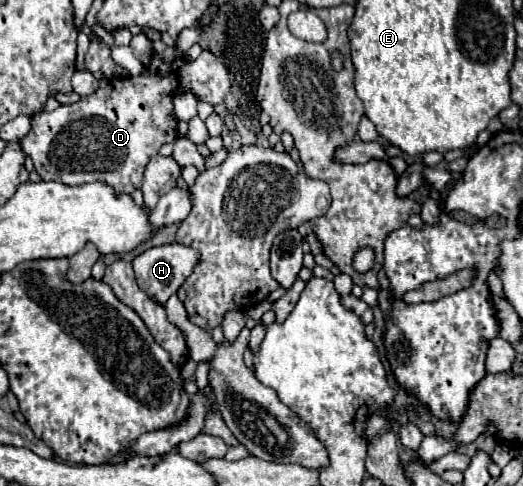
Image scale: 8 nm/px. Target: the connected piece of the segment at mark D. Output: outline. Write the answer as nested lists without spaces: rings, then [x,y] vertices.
[[[145,34],[133,36],[131,48],[135,56],[143,62],[145,76],[127,76],[127,78],[109,80],[107,86],[99,88],[91,96],[83,96],[75,104],[59,106],[53,112],[39,112],[31,118],[31,130],[21,140],[21,146],[25,154],[33,160],[35,170],[43,180],[57,180],[63,184],[85,184],[85,182],[101,180],[113,186],[119,194],[121,192],[131,194],[135,188],[141,186],[143,170],[151,160],[151,156],[155,156],[163,144],[175,142],[177,138],[177,120],[171,118],[171,110],[173,110],[171,98],[177,92],[193,92],[199,100],[207,100],[209,104],[215,106],[223,100],[225,92],[229,90],[227,68],[223,66],[221,60],[213,60],[213,54],[209,50],[203,50],[195,62],[179,58],[167,64],[155,54]]]

